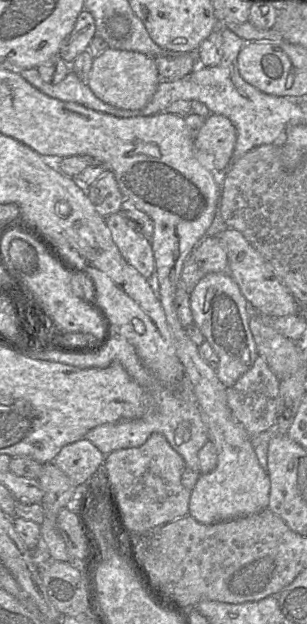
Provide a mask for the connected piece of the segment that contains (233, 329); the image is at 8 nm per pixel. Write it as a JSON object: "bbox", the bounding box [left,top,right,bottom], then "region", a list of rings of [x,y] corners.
{"bbox":[189,272,258,388],"region":[[[227,272],[205,274],[189,296],[194,324],[219,358],[216,375],[226,388],[230,388],[252,368],[258,357],[249,328],[252,309]]]}

